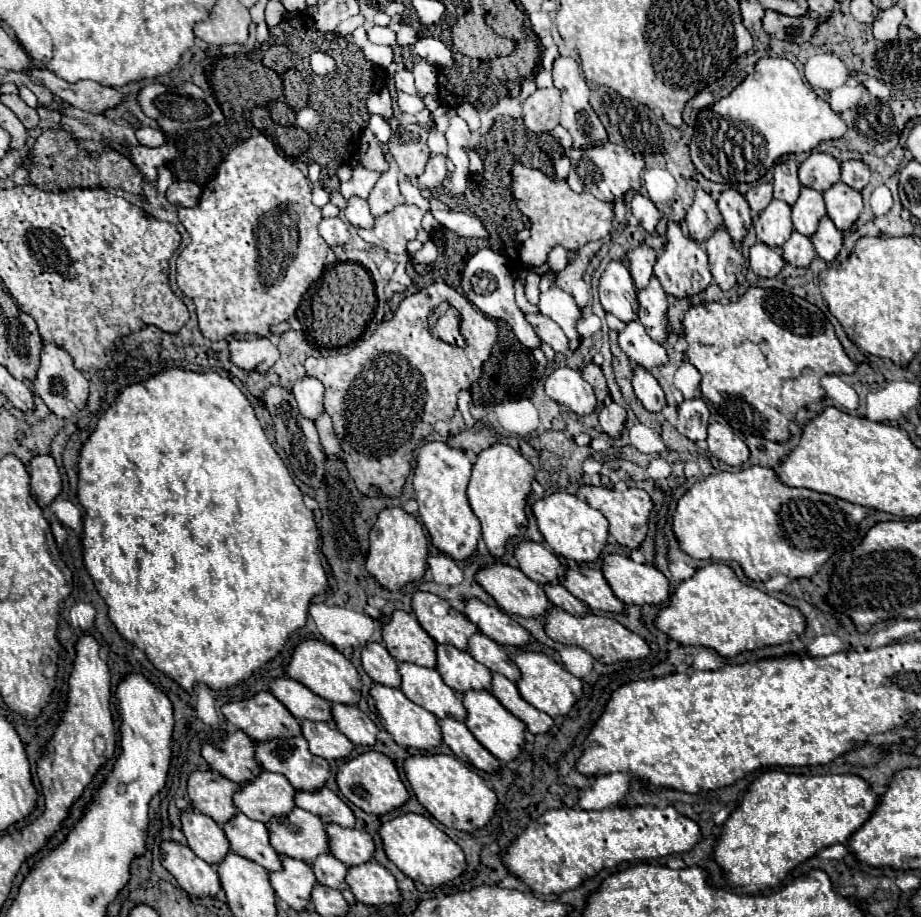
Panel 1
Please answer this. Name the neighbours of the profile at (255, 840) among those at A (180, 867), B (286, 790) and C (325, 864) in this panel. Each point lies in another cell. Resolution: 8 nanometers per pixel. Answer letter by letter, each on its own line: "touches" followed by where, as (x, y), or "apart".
A: apart
B: touches (251, 817)
C: apart

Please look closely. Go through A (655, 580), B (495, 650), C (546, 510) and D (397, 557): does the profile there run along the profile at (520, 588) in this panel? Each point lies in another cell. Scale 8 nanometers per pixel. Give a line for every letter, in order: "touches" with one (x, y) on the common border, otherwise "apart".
A: apart
B: apart
C: apart
D: apart

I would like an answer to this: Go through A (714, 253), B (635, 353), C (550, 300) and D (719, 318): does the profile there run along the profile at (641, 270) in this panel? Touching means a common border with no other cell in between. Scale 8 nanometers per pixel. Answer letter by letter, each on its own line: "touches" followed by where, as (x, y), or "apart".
A: apart
B: apart
C: apart
D: apart

